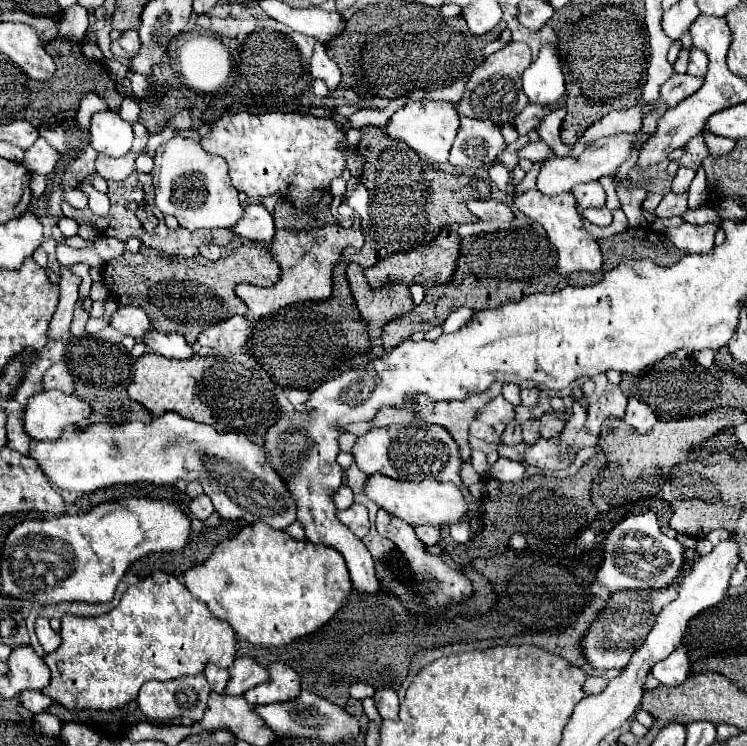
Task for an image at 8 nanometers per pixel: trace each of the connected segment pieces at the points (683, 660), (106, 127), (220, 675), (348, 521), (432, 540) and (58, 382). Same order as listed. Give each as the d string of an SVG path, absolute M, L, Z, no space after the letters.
M678 646L668 658L656 662L650 672L664 686L678 686L690 674L690 662L684 646Z
M96 112L90 118L90 144L98 154L120 158L132 146L132 126L116 112Z
M206 664L204 676L206 676L206 680L210 682L212 690L224 694L224 686L226 686L226 682L228 682L228 670L218 668L218 666L214 666L214 664Z
M352 504L352 506L346 508L346 510L338 510L336 516L338 516L338 520L340 520L342 524L346 524L358 538L364 538L364 536L368 534L368 530L370 530L368 510L366 510L366 506L362 506L362 504Z
M414 526L414 532L416 532L416 536L418 536L426 546L436 544L438 538L440 538L436 526Z
M58 362L46 370L46 374L42 378L42 390L60 390L64 394L74 392L74 382L72 382L72 376L68 374L64 362Z

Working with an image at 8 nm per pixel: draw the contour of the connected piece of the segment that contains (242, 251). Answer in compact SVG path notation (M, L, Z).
M230 244L224 248L220 260L210 262L202 256L178 258L150 250L136 254L124 252L108 262L102 270L104 286L116 296L118 306L140 306L152 320L158 332L182 334L194 346L198 334L232 316L234 286L240 282L272 286L280 278L280 268L260 246Z

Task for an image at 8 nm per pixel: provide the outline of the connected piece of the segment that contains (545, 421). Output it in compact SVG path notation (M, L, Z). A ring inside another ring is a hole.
M552 412L552 414L544 414L540 418L540 434L542 438L552 438L552 436L558 436L564 428L564 420L560 414Z

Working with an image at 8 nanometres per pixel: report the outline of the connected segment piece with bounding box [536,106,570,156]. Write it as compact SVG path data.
M564 106L554 108L552 112L548 112L544 116L540 126L536 128L540 140L544 140L558 156L566 156L570 152L570 146L562 144L562 140L560 140L560 122L564 120L564 116L566 116L566 108Z

